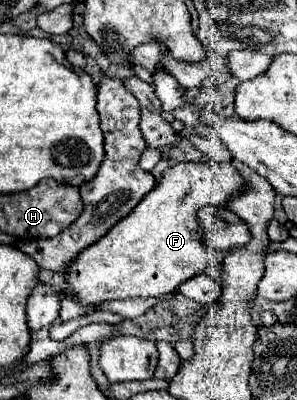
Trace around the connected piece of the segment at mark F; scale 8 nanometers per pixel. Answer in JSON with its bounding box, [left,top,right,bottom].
[65,164,245,306]

